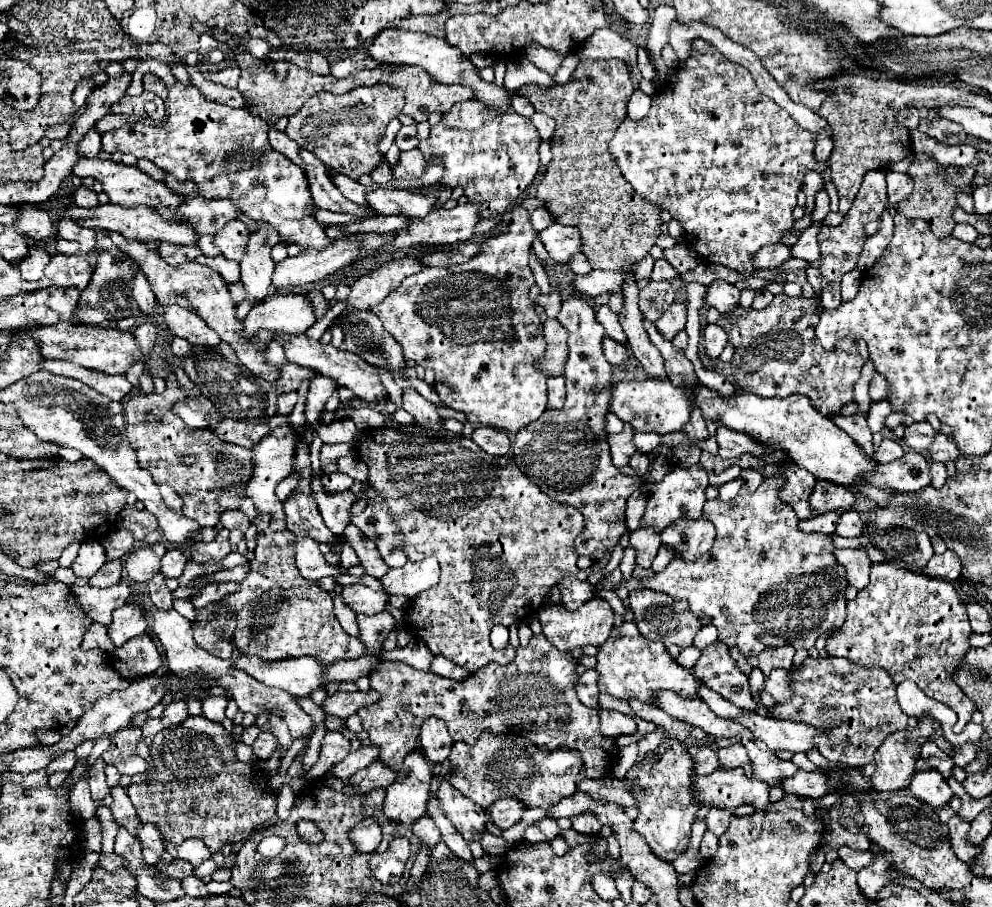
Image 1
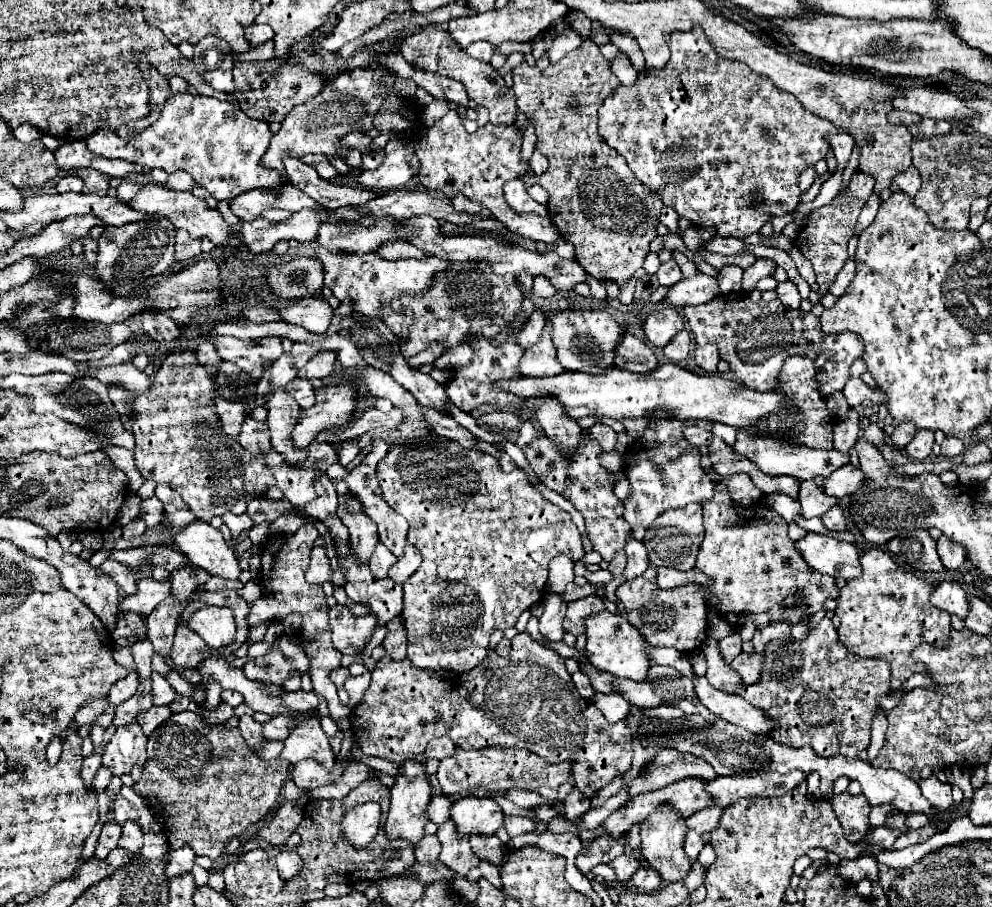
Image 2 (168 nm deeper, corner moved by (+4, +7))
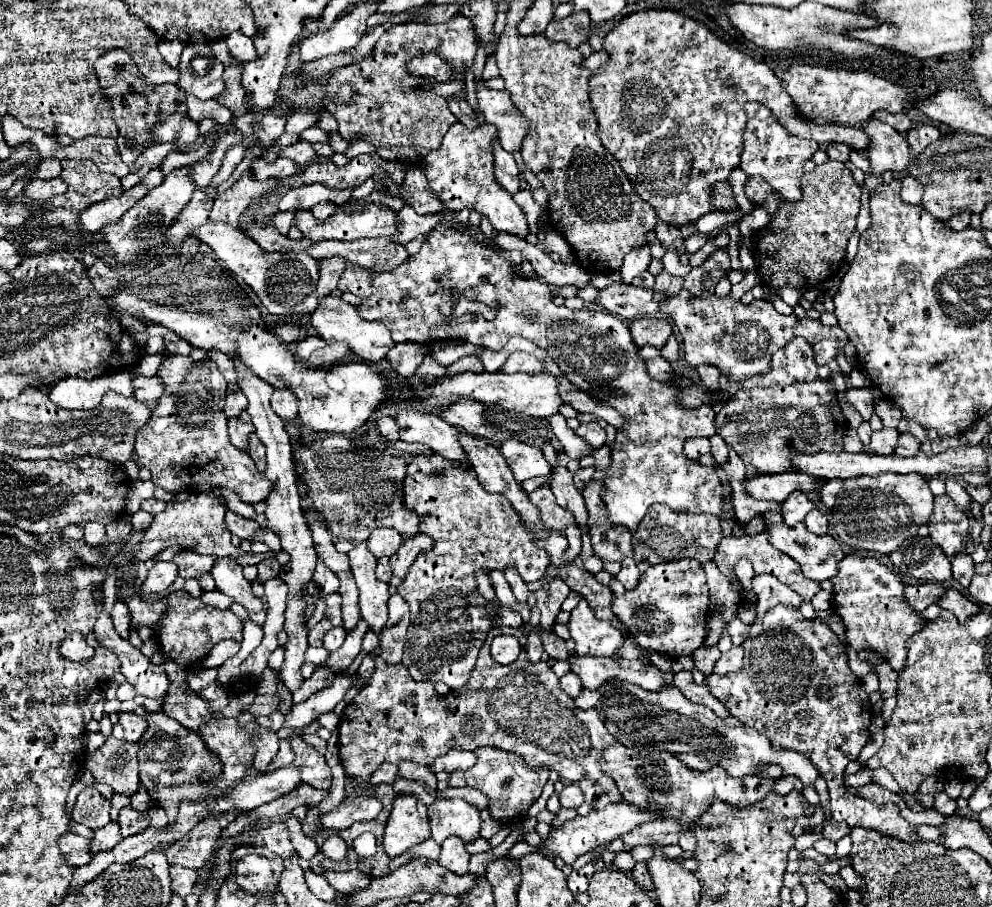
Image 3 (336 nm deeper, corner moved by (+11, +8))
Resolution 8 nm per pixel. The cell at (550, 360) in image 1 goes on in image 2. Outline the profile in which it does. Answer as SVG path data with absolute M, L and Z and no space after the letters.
M549 322L545 324L545 332L539 344L533 348L525 350L521 362L519 362L519 372L525 376L553 376L565 372L563 366L557 362L551 334L549 334Z

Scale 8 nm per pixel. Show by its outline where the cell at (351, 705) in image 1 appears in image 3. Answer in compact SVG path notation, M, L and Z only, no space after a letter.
M276 691L274 695L258 695L258 697L254 699L254 703L252 703L250 707L246 707L244 711L252 713L254 717L258 717L258 715L270 715L270 713L278 711L280 699L282 699L280 691Z

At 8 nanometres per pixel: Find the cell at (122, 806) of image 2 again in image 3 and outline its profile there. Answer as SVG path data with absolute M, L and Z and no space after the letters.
M122 807L118 813L118 825L120 825L122 837L130 837L130 835L144 831L148 827L148 823L150 823L148 813L136 811L134 807Z

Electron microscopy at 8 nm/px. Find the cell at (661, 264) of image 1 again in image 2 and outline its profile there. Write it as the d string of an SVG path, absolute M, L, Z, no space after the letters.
M669 260L669 262L661 264L661 268L657 270L657 278L659 278L661 286L673 286L675 282L679 282L683 278L683 272L675 260Z

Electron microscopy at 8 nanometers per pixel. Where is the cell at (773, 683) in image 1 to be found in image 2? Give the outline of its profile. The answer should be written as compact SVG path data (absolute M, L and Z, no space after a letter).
M741 652L729 666L741 676L741 680L745 684L755 684L759 678L759 672L761 672L761 660L763 660L763 656L757 652L753 652L753 654Z

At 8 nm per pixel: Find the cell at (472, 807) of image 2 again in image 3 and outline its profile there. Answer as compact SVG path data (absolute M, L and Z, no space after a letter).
M438 799L428 807L432 839L442 845L448 837L474 841L480 835L480 811L464 799Z

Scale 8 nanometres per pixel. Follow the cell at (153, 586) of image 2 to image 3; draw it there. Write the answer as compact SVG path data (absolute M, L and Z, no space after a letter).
M154 563L154 567L148 571L148 577L144 579L140 591L142 591L142 595L166 593L176 577L178 577L178 569L172 563Z

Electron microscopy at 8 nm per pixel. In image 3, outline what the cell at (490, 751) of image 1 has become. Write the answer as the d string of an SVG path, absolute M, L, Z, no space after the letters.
M494 747L476 749L474 755L476 755L476 765L466 771L454 771L448 779L448 785L450 787L474 787L486 793L490 799L490 805L488 805L490 815L498 819L500 823L512 823L518 817L522 817L528 811L528 807L540 797L550 775L550 769L546 767L534 769L526 765L526 761L522 761L522 757L518 757L516 753L506 753Z

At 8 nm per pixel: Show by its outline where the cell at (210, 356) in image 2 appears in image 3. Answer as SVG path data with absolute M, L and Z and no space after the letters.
M210 351L208 357L216 363L216 367L220 369L220 373L224 375L224 379L234 385L234 383L236 383L236 373L234 373L234 363L232 363L232 359L228 359L226 355L216 353L216 351Z

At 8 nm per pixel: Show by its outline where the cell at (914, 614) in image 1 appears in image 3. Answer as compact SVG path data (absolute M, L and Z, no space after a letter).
M846 555L840 563L834 585L834 613L842 619L846 641L856 651L872 651L880 655L896 673L906 667L906 641L924 629L926 619L906 605L904 583L884 563L874 557Z

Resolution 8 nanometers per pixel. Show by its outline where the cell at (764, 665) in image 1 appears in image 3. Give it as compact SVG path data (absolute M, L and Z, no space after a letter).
M756 575L752 579L752 589L758 595L756 621L760 621L768 613L768 609L776 607L778 603L784 603L784 605L800 609L802 597L796 591L792 591L790 587L786 587L784 583L780 583L774 575Z

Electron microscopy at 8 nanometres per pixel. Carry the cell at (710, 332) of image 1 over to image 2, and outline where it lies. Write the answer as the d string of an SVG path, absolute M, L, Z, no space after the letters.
M709 344L709 346L701 346L695 350L695 362L699 368L703 368L705 372L717 372L717 364L719 364L719 352L717 346Z

